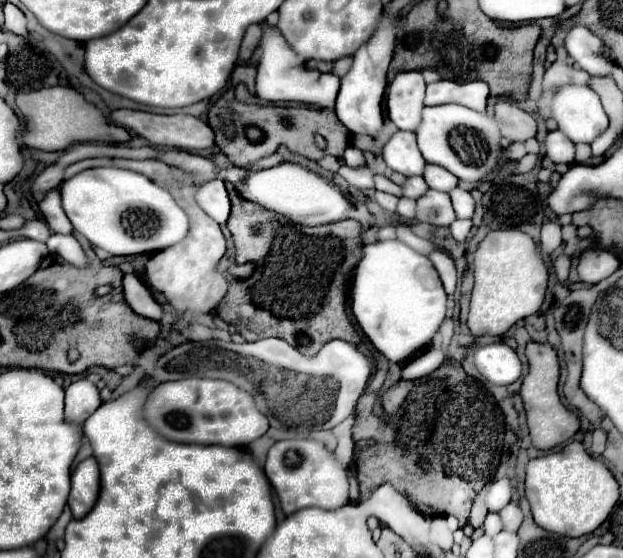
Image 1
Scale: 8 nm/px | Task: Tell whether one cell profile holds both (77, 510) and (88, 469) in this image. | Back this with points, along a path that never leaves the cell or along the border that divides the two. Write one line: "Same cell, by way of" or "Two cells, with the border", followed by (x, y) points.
Same cell, by way of (82, 509), (91, 494)

